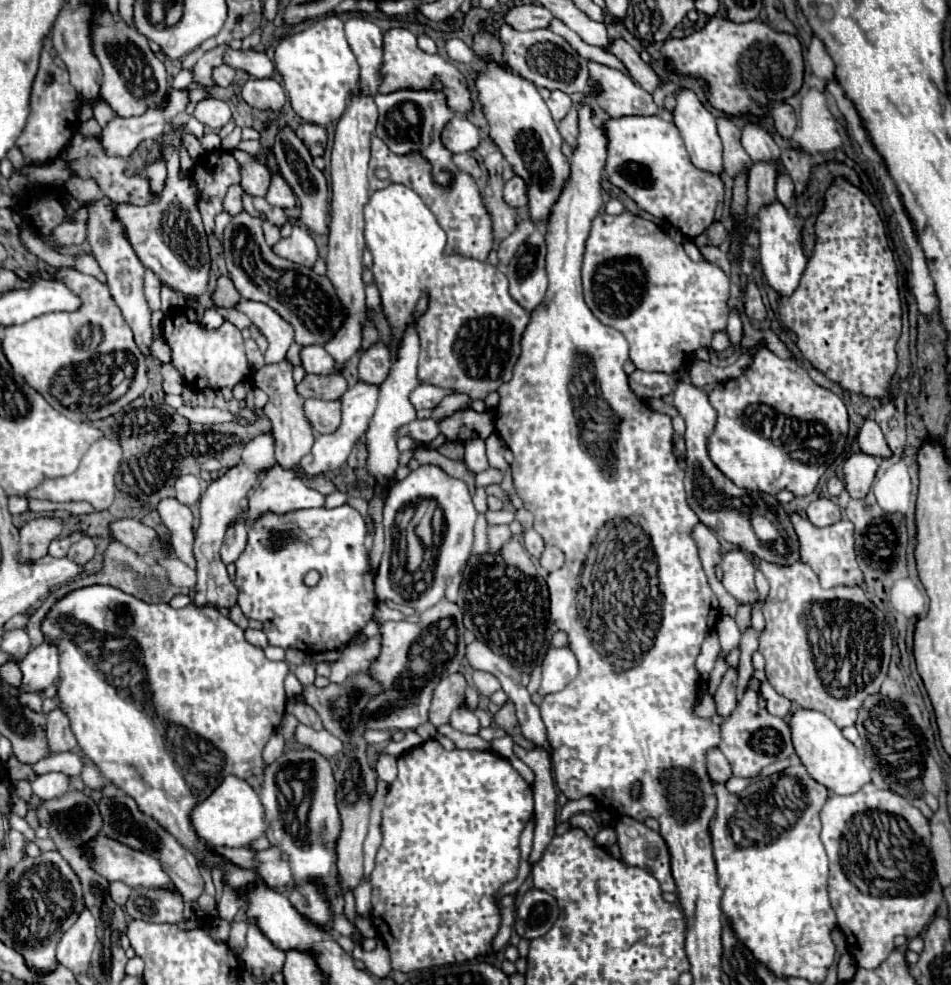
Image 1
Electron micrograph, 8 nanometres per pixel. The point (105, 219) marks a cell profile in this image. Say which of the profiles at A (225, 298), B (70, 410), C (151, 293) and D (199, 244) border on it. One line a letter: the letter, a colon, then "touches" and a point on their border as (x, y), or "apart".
A: apart
B: touches (126, 321)
C: touches (143, 290)
D: touches (127, 237)

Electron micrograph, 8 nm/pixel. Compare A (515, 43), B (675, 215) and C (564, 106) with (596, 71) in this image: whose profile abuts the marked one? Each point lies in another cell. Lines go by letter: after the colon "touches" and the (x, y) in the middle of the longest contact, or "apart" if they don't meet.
A: touches (589, 77)
B: touches (631, 115)
C: apart

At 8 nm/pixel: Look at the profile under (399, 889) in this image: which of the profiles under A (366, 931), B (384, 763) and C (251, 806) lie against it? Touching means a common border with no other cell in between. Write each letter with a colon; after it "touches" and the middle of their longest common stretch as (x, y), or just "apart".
A: touches (372, 926)
B: touches (397, 771)
C: apart

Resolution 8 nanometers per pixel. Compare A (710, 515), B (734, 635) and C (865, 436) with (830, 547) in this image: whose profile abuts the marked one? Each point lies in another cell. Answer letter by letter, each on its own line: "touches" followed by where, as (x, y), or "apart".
A: touches (796, 536)
B: apart
C: apart

